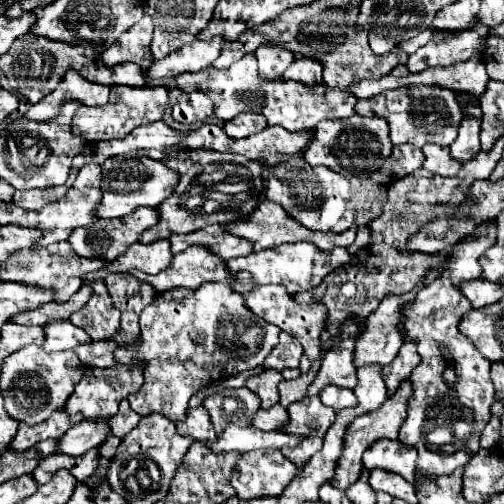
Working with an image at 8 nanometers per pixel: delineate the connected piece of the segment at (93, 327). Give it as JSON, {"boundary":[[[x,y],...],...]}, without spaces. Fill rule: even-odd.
{"boundary":[[[103,279],[87,281],[87,285],[93,289],[91,299],[85,303],[83,309],[73,313],[69,319],[75,325],[83,327],[93,341],[101,341],[111,337],[119,329],[119,309],[113,307],[113,301]]]}

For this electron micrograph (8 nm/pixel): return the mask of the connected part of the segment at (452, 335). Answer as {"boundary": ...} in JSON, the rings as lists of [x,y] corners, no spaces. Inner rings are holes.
{"boundary":[[[495,219],[485,221],[467,237],[467,241],[459,243],[451,261],[443,269],[443,273],[429,285],[425,285],[411,303],[401,307],[399,333],[403,341],[417,343],[417,351],[423,357],[421,363],[411,373],[413,395],[409,399],[407,419],[399,429],[399,441],[403,445],[413,445],[415,449],[427,451],[427,455],[419,455],[417,465],[423,473],[431,473],[431,477],[453,473],[459,465],[465,465],[479,451],[481,427],[491,419],[489,407],[495,403],[495,389],[489,379],[491,363],[475,349],[475,345],[463,337],[457,329],[459,317],[471,311],[471,303],[459,293],[461,281],[479,279],[483,269],[479,265],[479,257],[497,241]],[[447,427],[451,431],[451,441],[445,445],[437,445],[429,441],[431,433]]]}

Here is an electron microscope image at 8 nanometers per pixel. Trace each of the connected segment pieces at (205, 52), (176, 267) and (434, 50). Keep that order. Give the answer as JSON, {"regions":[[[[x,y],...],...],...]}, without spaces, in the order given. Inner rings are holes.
{"regions":[[[[213,37],[211,41],[199,41],[195,39],[191,45],[181,47],[179,51],[167,55],[165,59],[153,61],[147,69],[143,69],[145,75],[151,79],[165,79],[165,77],[175,77],[181,73],[195,73],[201,69],[207,69],[217,59],[219,49],[225,45],[223,37]],[[151,69],[153,75],[151,75]]],[[[191,247],[171,259],[171,265],[163,269],[157,275],[147,275],[143,271],[129,273],[135,279],[153,285],[157,293],[169,291],[169,289],[197,289],[203,281],[223,281],[227,283],[227,269],[225,261],[219,261],[219,257],[211,257],[207,249]]],[[[479,25],[475,31],[457,31],[447,33],[443,41],[429,41],[425,47],[415,51],[409,61],[407,69],[419,73],[427,67],[435,65],[453,65],[471,59],[473,55],[481,53],[483,41],[489,37],[489,29]]]]}

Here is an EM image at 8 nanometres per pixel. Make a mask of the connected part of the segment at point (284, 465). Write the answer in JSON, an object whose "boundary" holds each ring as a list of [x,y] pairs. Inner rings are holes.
{"boundary":[[[259,449],[241,453],[233,471],[231,487],[239,499],[279,497],[297,475],[297,465],[279,449]]]}

